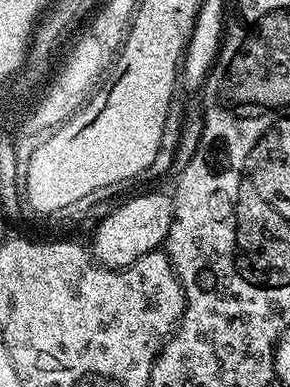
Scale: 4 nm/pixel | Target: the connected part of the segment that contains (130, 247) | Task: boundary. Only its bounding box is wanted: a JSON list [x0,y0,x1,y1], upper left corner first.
[91,191,173,269]

